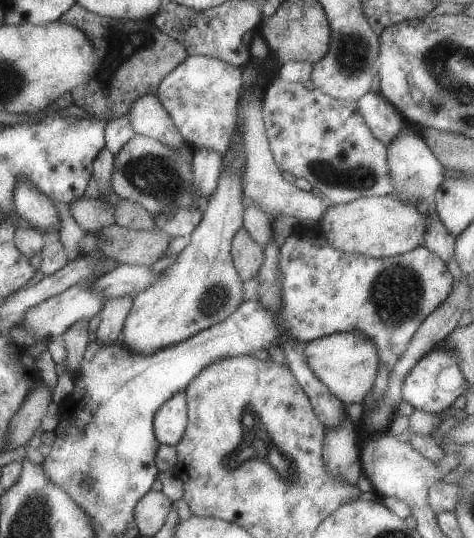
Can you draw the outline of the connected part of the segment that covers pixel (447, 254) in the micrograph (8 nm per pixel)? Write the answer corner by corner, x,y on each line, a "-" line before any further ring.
431,203
428,211
428,227
425,233
425,243
431,251
434,251
445,263
454,257
454,245
456,237
453,237
444,226
436,206

